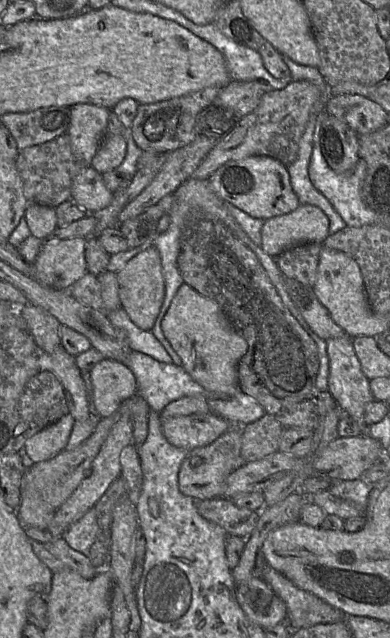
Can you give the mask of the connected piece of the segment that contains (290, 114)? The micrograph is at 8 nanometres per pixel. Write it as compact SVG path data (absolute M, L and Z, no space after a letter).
M300 80L291 81L285 88L266 92L257 108L238 120L233 129L219 140L210 153L196 168L191 178L208 180L210 176L222 165L229 161L241 160L250 156L269 156L289 166L298 156L299 142L305 131L311 114L317 114L326 108L326 95L321 93L318 86L313 83Z

